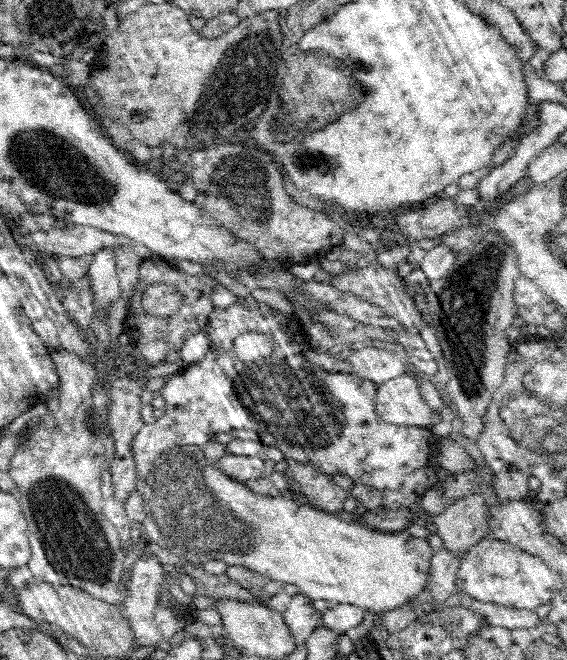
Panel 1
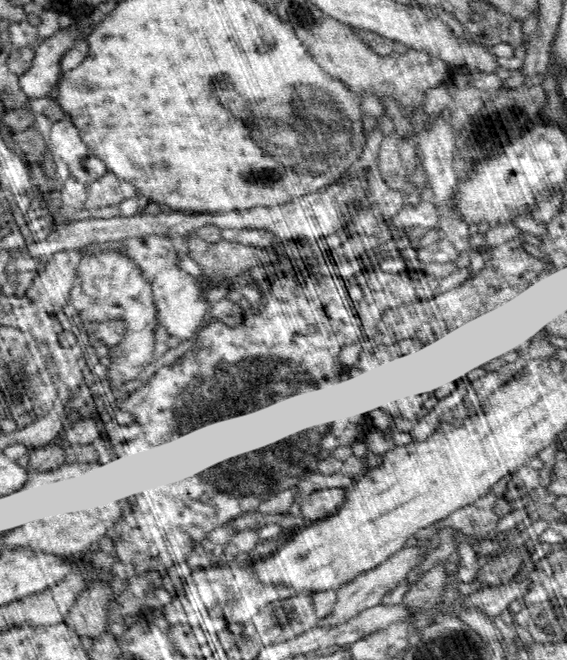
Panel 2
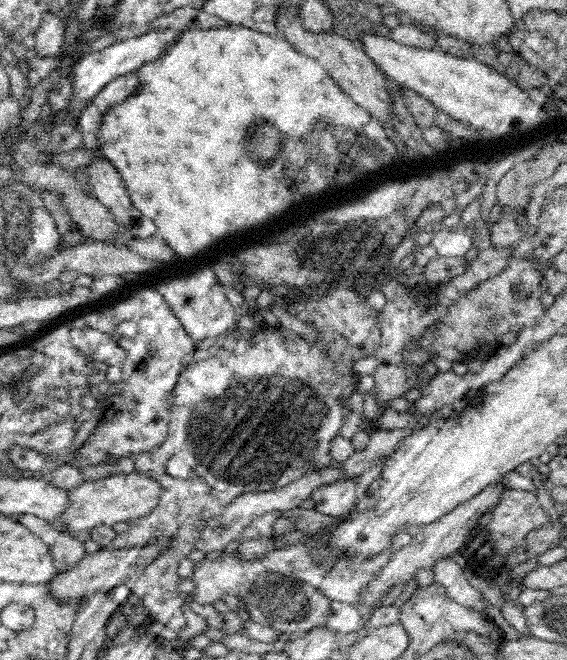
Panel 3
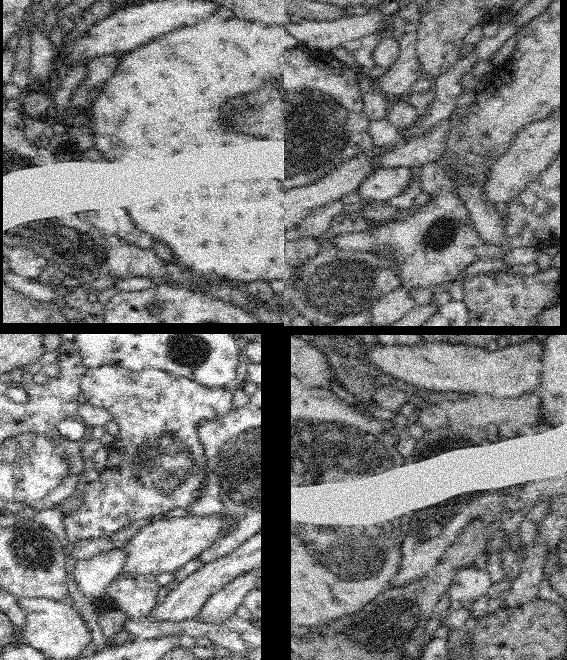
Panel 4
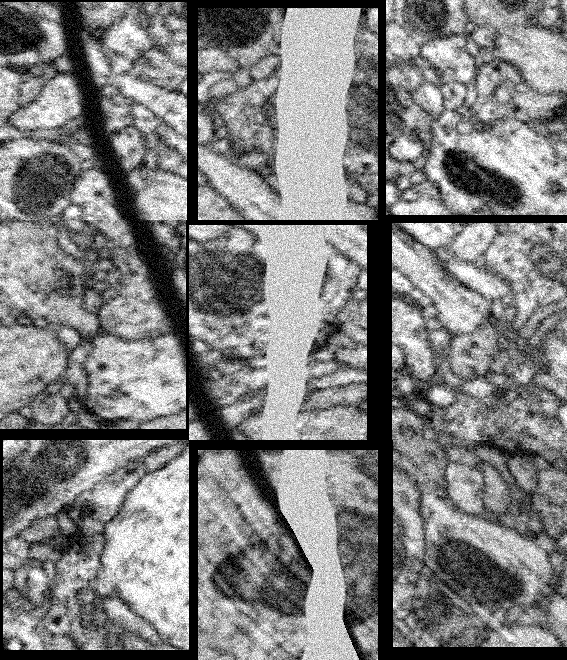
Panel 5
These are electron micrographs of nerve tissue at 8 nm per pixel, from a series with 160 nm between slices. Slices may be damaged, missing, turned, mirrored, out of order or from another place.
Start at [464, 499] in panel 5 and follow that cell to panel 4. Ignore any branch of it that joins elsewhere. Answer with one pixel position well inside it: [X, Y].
[468, 584]

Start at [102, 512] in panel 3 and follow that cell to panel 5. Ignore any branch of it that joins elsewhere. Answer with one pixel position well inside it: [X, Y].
[160, 198]

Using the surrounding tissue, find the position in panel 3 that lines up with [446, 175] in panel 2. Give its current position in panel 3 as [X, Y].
[458, 173]

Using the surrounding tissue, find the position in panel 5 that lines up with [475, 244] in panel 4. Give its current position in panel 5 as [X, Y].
[486, 156]

